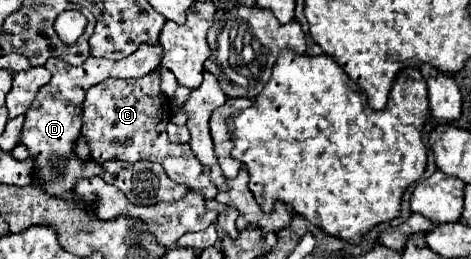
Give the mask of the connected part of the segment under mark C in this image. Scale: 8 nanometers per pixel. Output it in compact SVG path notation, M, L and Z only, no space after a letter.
M156 72L142 78L102 80L86 92L82 110L82 136L90 146L92 160L98 164L108 160L160 162L170 180L186 184L194 192L202 192L206 200L216 196L218 188L212 184L208 168L204 168L204 164L192 156L192 148L168 140L166 124L170 116L170 102L160 90L160 76Z

